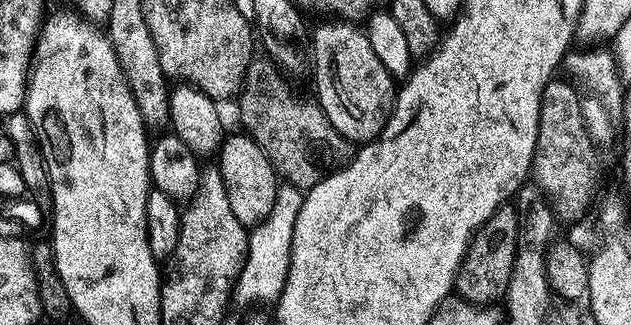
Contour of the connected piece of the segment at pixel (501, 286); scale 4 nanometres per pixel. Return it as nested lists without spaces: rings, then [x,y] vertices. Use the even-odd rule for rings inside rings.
[[[503,205],[488,217],[486,224],[470,240],[470,247],[462,258],[458,270],[456,291],[461,298],[469,299],[475,305],[494,305],[505,296],[512,269],[516,261],[518,232],[520,230],[520,211],[514,205]]]

